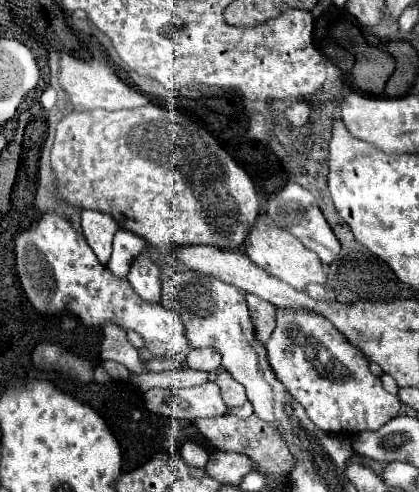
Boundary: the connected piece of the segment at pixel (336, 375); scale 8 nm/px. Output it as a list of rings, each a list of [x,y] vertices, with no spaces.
[[[276,309],[276,329],[266,343],[266,353],[276,379],[322,431],[374,431],[400,411],[398,397],[384,391],[380,379],[370,373],[366,357],[318,313],[308,309]]]

